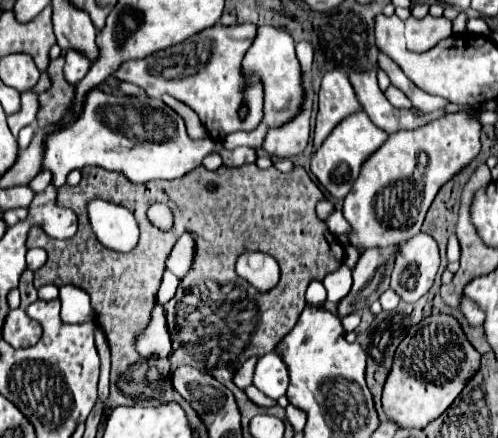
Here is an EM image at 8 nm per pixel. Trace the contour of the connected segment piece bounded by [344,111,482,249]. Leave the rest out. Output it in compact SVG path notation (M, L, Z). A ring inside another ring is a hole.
M456 111L414 131L392 133L384 147L362 167L360 177L344 199L344 217L352 225L350 243L366 249L388 247L420 233L426 211L440 187L464 171L480 153L480 131L482 125L476 111Z

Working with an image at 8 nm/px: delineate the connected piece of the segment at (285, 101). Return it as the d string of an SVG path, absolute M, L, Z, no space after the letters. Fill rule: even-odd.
M270 25L258 27L256 37L252 41L252 47L248 49L248 53L242 61L242 73L250 75L250 77L258 77L264 85L264 119L260 121L260 125L254 131L228 135L222 141L222 145L230 151L236 149L236 147L242 147L242 145L260 149L266 131L270 127L278 127L280 123L286 123L288 119L292 119L292 115L296 115L296 111L300 111L300 103L304 99L300 63L298 63L296 53L294 53L294 39L282 29L276 29L276 27L270 27Z

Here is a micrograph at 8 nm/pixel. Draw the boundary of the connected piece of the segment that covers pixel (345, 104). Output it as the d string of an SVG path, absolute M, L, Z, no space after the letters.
M340 69L326 71L318 97L320 97L320 105L318 105L316 129L314 129L314 151L322 145L322 141L342 119L362 109L348 81L348 75L342 73Z

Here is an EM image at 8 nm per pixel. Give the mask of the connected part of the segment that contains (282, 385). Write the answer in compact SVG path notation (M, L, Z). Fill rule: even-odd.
M268 353L258 359L256 371L254 371L254 385L262 393L266 393L272 399L278 399L286 395L288 383L290 383L288 367L278 353Z

